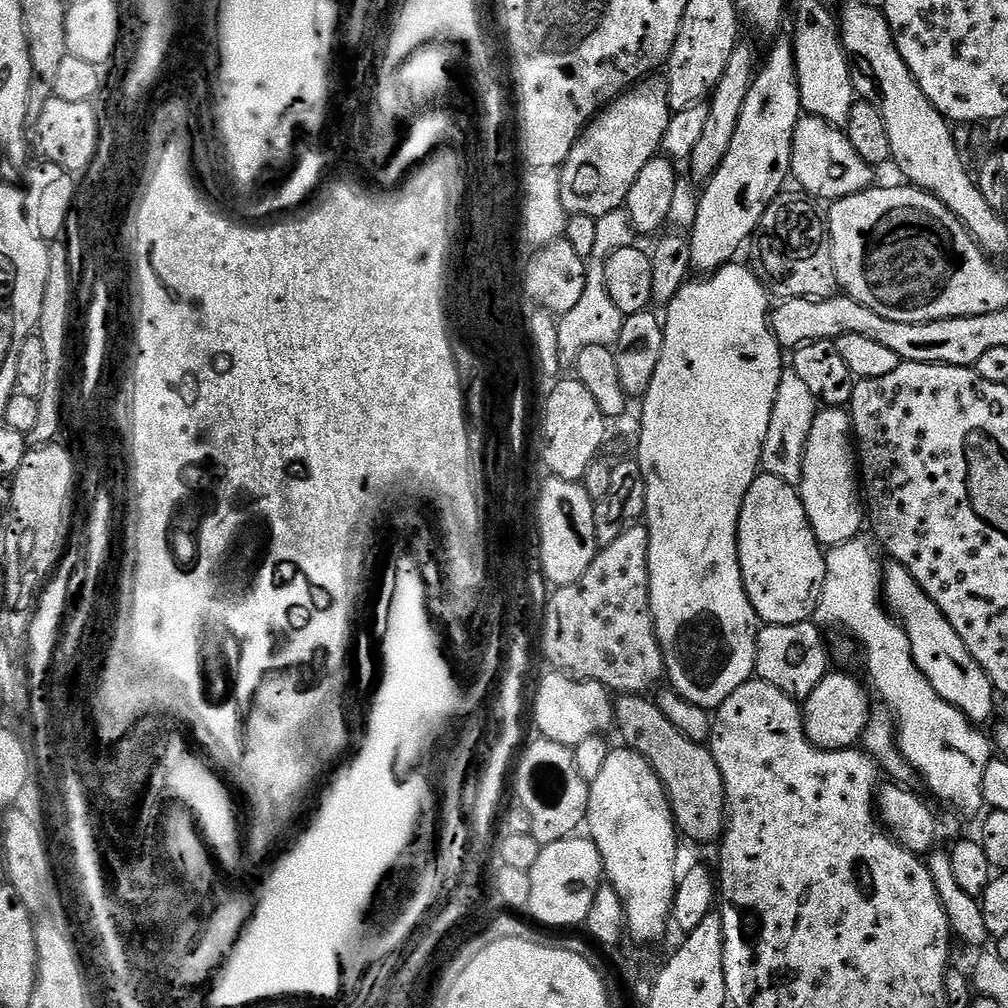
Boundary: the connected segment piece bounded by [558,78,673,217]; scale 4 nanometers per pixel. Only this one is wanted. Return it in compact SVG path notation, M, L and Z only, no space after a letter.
M645 78L593 116L591 124L574 142L566 162L558 169L562 206L565 207L567 215L597 217L610 214L610 210L624 208L628 203L630 186L634 186L634 178L638 178L642 166L646 166L646 162L650 162L660 152L662 134L666 134L666 126L670 122L672 113L673 110L668 104L667 79Z

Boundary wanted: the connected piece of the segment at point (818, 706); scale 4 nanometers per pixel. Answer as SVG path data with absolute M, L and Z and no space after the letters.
M832 670L822 678L818 686L814 686L807 700L803 701L802 711L804 732L810 743L815 748L833 752L857 747L863 741L870 706L866 704L866 696L861 686L854 679Z

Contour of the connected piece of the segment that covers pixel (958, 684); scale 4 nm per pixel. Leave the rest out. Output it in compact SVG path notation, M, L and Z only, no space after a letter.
M895 562L883 565L882 600L889 613L904 628L906 638L910 638L912 657L918 670L926 674L926 682L930 682L942 699L956 707L972 724L983 726L996 708L997 697L990 678L986 678L982 666L978 666L970 650L966 650L966 642L962 642L954 626L946 622L946 614L942 614L942 610L930 602L926 590L922 590L922 586L910 578L907 570Z

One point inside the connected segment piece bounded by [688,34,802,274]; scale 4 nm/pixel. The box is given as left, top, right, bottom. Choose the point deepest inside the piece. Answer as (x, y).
(759, 162)

